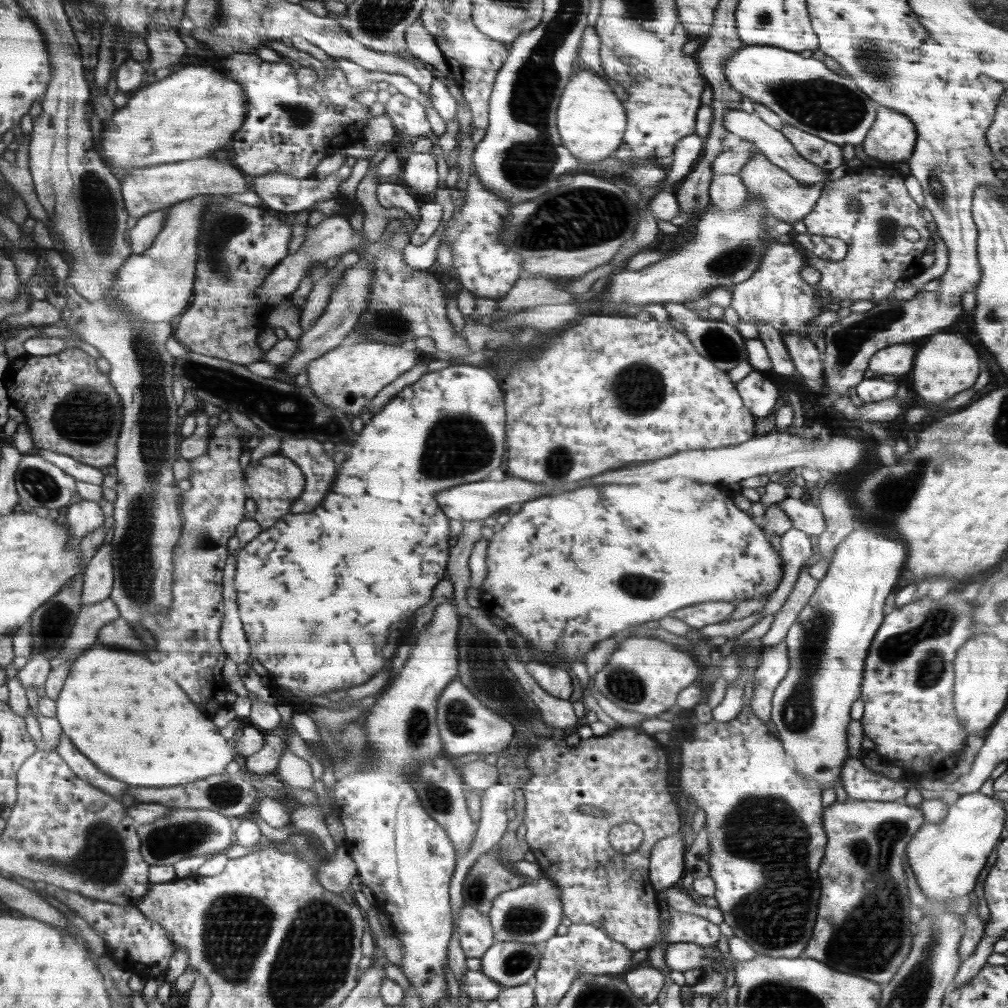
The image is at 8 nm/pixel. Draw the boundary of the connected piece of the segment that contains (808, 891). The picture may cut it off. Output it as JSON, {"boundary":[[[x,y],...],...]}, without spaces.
{"boundary":[[[752,708],[740,711],[740,714],[730,722],[716,722],[712,719],[707,723],[695,725],[694,736],[688,738],[681,746],[680,756],[680,792],[683,803],[689,804],[690,799],[696,803],[697,809],[702,808],[705,812],[706,831],[708,831],[708,843],[710,843],[709,875],[715,880],[715,895],[720,911],[723,912],[724,922],[732,928],[733,936],[742,938],[748,944],[764,956],[772,958],[796,958],[802,956],[807,944],[811,942],[814,922],[816,922],[816,908],[820,900],[820,880],[818,880],[818,866],[823,862],[824,846],[826,846],[826,828],[823,826],[822,802],[820,802],[820,791],[822,788],[816,782],[806,782],[800,775],[795,774],[795,762],[789,756],[784,744],[779,738],[770,733],[764,723]]]}

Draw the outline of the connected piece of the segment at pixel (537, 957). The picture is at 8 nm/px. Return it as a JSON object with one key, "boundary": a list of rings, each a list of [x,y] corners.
{"boundary":[[[495,941],[480,957],[480,971],[504,988],[531,983],[544,951],[544,942]]]}

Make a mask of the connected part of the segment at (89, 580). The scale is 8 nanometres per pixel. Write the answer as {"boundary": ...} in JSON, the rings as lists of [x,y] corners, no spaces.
{"boundary":[[[114,542],[104,544],[85,570],[84,599],[82,606],[108,600],[115,589]]]}

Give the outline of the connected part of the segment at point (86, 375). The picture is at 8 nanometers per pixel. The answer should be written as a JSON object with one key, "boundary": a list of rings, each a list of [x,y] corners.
{"boundary":[[[73,347],[52,356],[18,358],[2,379],[12,406],[26,416],[36,449],[69,454],[96,468],[116,464],[125,424],[124,405],[110,372],[101,372],[92,354]]]}

